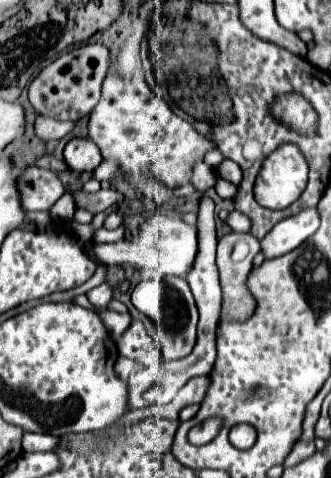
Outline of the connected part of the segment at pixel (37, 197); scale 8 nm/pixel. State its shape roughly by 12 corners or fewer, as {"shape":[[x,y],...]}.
{"shape":[[27,166],[17,178],[23,210],[51,210],[65,188],[55,172]]}

